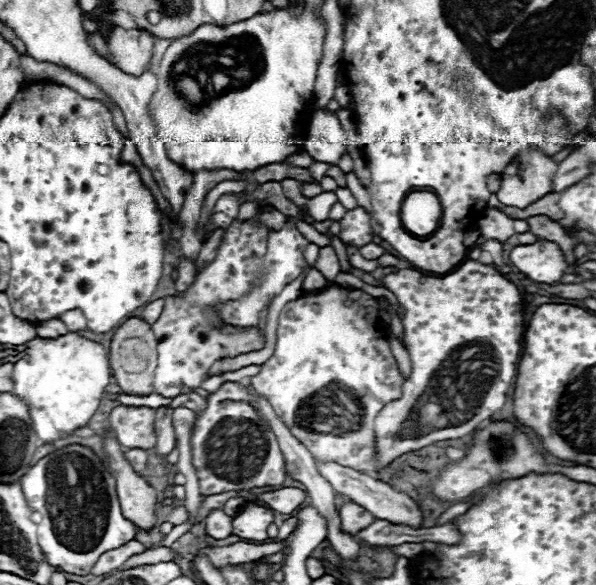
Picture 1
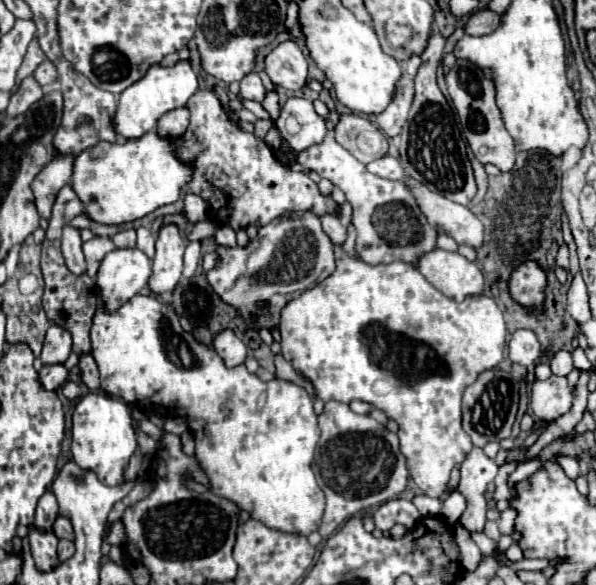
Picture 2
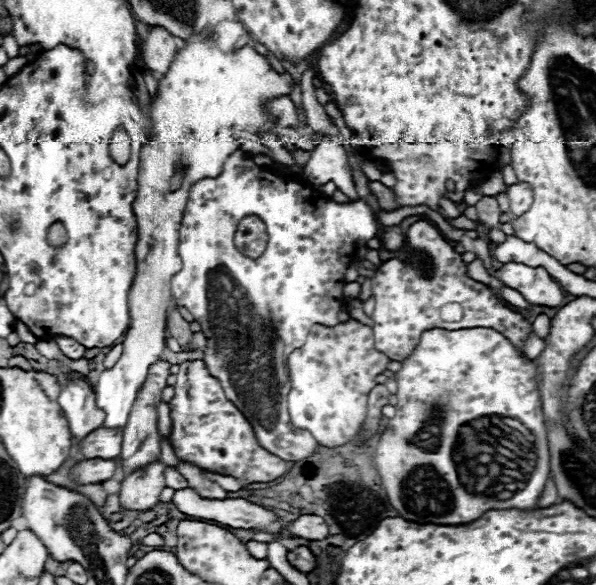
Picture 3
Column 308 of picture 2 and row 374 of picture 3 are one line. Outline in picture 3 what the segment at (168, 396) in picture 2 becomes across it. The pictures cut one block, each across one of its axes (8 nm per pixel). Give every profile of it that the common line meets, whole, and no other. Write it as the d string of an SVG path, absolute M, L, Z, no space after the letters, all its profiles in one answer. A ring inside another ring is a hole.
M462 328L462 330L426 330L420 338L418 348L414 354L402 362L402 370L396 372L398 376L398 404L396 404L396 416L388 420L388 428L382 432L378 448L376 448L376 468L382 478L382 486L386 490L386 496L390 504L398 510L398 514L404 520L416 522L416 524L442 524L442 526L454 526L454 524L468 524L478 520L488 510L504 510L504 508L518 508L518 510L532 510L536 508L536 498L544 490L544 484L550 474L550 456L548 456L548 438L546 438L546 426L544 416L540 408L540 398L536 390L534 380L534 364L526 358L522 358L516 348L496 330L492 328Z

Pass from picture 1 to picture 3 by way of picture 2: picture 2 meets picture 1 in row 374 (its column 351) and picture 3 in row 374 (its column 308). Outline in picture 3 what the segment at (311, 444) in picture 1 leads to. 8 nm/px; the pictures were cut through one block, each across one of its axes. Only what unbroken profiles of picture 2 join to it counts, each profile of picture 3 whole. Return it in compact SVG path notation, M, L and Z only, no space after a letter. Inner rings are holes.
M354 318L334 328L312 326L306 344L296 348L286 360L290 372L288 412L292 426L312 432L312 436L328 448L348 444L366 418L368 394L388 362L390 358L374 348L372 330Z

